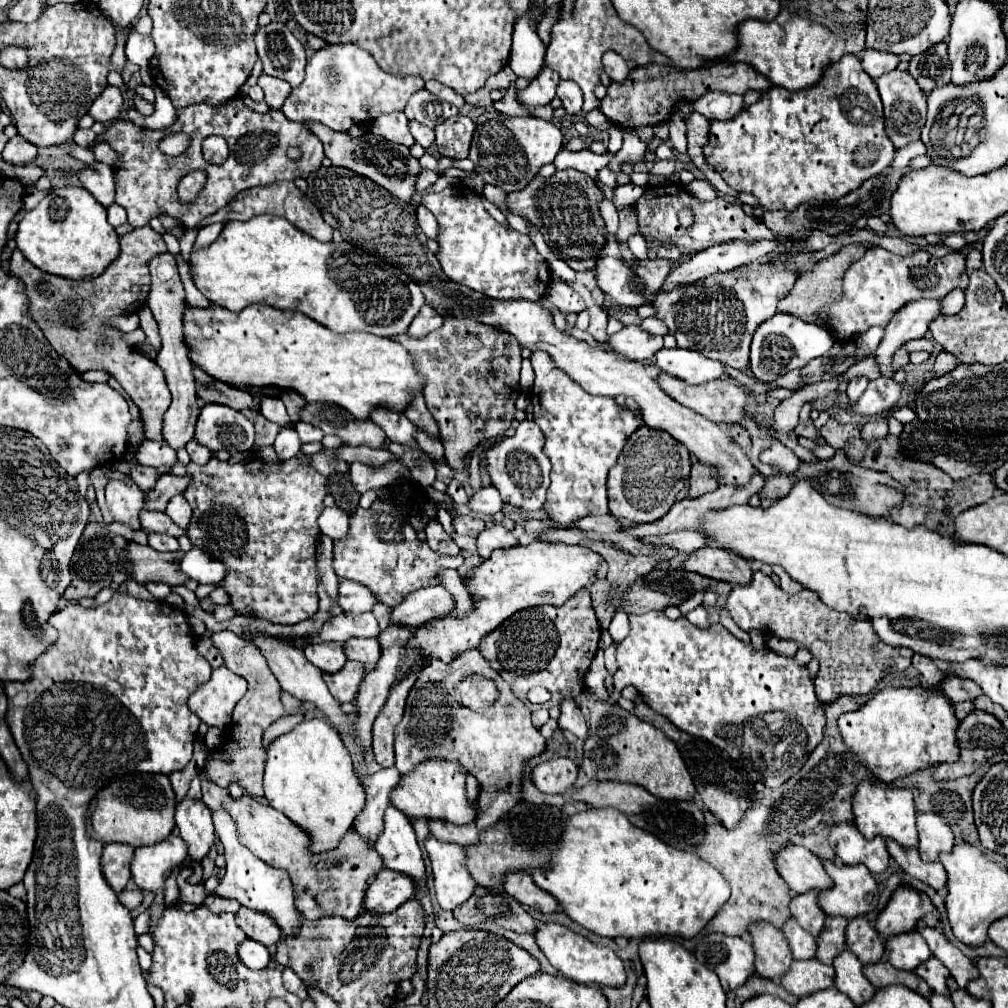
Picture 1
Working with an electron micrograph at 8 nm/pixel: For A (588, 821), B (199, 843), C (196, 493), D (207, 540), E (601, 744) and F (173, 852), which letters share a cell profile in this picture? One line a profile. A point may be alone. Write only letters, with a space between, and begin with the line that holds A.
A
B
C D
E
F

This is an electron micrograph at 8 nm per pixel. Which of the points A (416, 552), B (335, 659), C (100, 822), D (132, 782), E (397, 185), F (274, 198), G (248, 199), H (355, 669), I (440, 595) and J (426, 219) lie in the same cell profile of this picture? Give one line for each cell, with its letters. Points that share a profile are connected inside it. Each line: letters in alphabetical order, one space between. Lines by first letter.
A
B
C D
E
F G
H
I
J

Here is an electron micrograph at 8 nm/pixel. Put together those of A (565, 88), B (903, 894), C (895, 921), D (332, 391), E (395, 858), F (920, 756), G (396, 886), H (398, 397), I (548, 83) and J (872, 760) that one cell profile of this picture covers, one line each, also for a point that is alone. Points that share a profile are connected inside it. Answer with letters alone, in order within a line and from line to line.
A
B C
D H
E
F J
G
I

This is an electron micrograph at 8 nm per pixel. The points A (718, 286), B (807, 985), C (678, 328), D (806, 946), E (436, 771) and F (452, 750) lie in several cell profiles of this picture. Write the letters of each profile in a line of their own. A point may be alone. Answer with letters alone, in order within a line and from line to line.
A C
B
D
E
F

